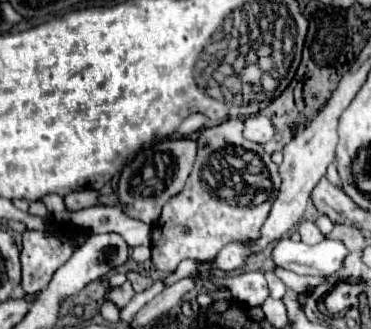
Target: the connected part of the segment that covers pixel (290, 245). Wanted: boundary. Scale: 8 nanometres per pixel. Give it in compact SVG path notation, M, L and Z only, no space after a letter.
M284 238L276 244L272 256L280 268L292 270L296 274L330 276L344 266L348 246L342 240L330 240L330 238L326 238L316 246Z

